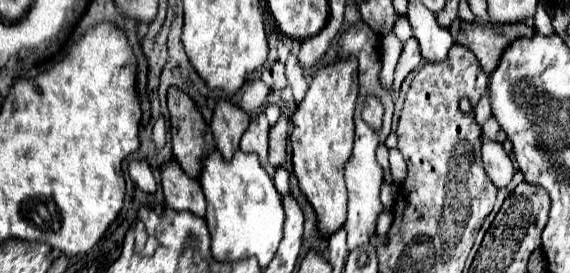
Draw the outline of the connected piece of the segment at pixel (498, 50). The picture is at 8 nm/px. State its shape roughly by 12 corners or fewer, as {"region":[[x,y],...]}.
{"region":[[461,24],[457,44],[491,74],[507,44],[535,36],[525,24]]}

